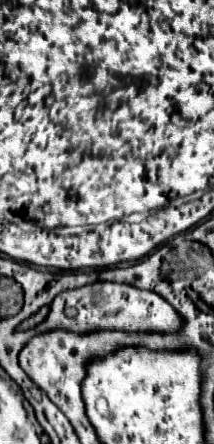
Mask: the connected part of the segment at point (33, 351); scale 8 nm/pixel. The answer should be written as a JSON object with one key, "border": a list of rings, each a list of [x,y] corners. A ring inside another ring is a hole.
{"border":[[[46,330],[30,338],[22,348],[22,370],[48,394],[48,398],[62,410],[62,414],[68,414],[70,422],[78,422],[80,418],[86,420],[80,394],[80,382],[86,376],[86,362],[96,356],[106,356],[114,352],[110,344],[112,340],[104,331],[80,334],[66,330]]]}

